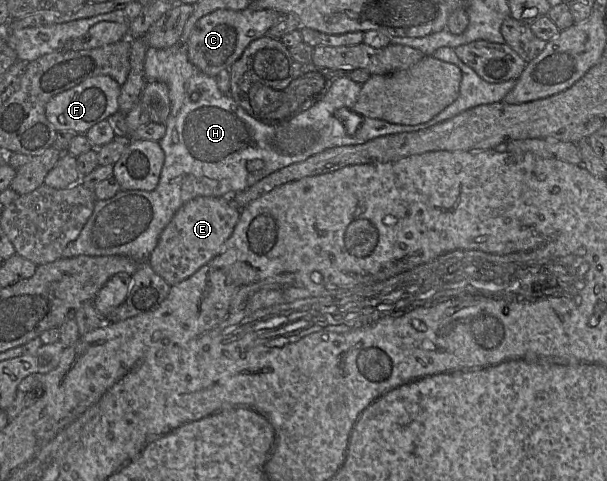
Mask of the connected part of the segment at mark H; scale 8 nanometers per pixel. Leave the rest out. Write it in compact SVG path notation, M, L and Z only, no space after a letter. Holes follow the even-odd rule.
M179 41L166 49L148 47L144 66L146 80L166 83L169 88L171 101L170 115L165 122L166 132L158 142L165 155L158 185L152 191L120 189L112 198L96 200L92 215L89 217L77 239L65 248L62 258L72 258L81 255L118 255L129 257L136 262L148 261L149 255L157 245L160 234L175 213L181 206L196 197L231 196L236 192L251 187L257 181L281 168L304 161L310 156L329 148L364 144L385 135L426 129L478 105L501 102L516 84L516 79L510 79L501 83L485 81L471 67L457 57L454 49L446 46L437 49L432 56L441 61L456 65L462 73L462 80L457 99L425 123L402 125L377 118L361 117L352 112L352 110L358 99L362 84L347 77L342 77L334 80L325 96L307 110L304 110L283 124L269 125L250 116L230 95L223 94L219 90L215 77L206 75L195 67L189 60L187 43ZM254 159L262 160L264 167L257 172L250 173L246 165L250 160Z

